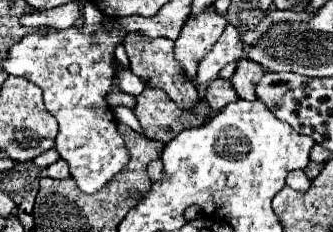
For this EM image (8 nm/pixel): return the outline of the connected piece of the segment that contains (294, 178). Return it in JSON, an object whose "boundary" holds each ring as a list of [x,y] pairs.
{"boundary":[[[297,169],[297,171],[289,171],[289,175],[287,175],[287,185],[293,187],[293,189],[297,189],[297,191],[307,191],[311,183],[309,183],[309,179],[305,177],[305,173],[303,173],[301,169]]]}

